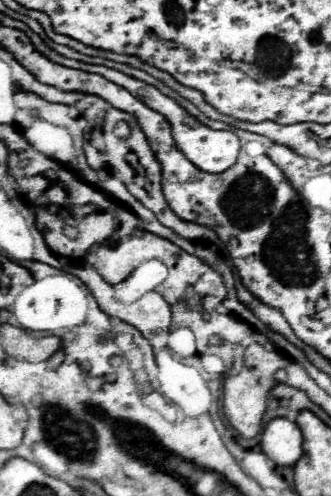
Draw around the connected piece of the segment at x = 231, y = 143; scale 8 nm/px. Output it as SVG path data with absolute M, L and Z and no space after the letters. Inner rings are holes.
M52 54L52 60L62 64L62 66L68 66L68 68L78 68L78 70L88 70L88 72L94 72L94 74L104 74L104 78L108 78L110 82L116 82L118 86L124 86L126 90L132 90L132 94L136 94L136 98L140 98L146 106L152 106L152 110L156 110L158 114L164 114L164 118L168 118L170 126L174 128L174 136L176 138L176 146L180 146L180 152L200 170L204 172L210 172L210 174L220 174L228 168L234 166L236 158L238 158L238 152L240 152L240 140L234 132L230 130L210 130L208 126L200 124L194 116L190 116L182 106L178 106L172 98L160 94L154 86L148 86L140 80L134 80L118 70L112 70L112 68L106 68L106 66L90 66L90 64L82 64L82 62L76 62L76 60L64 60L60 56L54 56Z

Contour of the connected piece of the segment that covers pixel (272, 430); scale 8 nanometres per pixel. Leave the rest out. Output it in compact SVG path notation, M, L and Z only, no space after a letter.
M274 418L262 434L260 448L276 466L294 466L304 454L302 432L294 422Z

